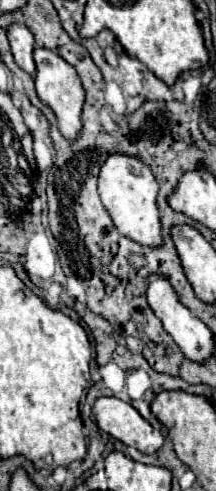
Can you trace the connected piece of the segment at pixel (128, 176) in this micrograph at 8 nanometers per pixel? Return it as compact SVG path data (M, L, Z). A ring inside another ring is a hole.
M115 152L115 154L109 154L105 164L101 166L101 172L99 172L99 196L101 196L101 202L103 206L107 208L109 216L113 218L113 224L115 228L139 242L139 244L145 244L145 246L157 246L161 244L161 234L159 234L159 210L157 210L157 180L151 172L151 168L141 162L137 156L131 156L131 154L125 154L125 152Z

